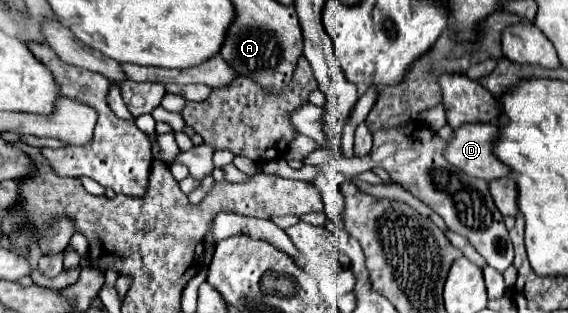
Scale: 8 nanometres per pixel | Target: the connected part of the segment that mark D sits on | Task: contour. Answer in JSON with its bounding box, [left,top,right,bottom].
[444,123,510,181]

